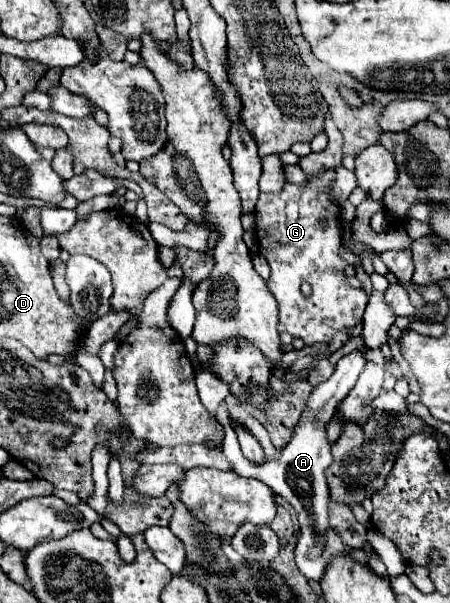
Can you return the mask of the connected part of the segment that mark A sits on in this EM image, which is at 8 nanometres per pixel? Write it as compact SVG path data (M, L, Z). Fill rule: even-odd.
M360 350L342 356L342 360L336 362L334 374L326 382L318 384L312 390L312 394L308 396L306 406L300 414L298 424L296 424L296 430L292 434L292 440L286 444L282 454L278 458L266 458L262 464L250 462L250 460L246 460L246 456L242 456L236 434L230 428L227 407L222 404L217 410L216 418L226 428L226 438L222 442L222 450L224 450L226 458L230 460L230 464L234 466L234 472L244 478L256 478L256 480L268 484L276 494L280 494L296 510L298 520L300 520L300 536L296 542L296 566L308 580L320 580L330 558L346 552L346 546L342 544L340 536L328 524L330 494L328 494L328 484L326 484L324 472L332 464L332 454L330 454L330 440L326 436L326 424L332 420L336 406L354 388L360 372L364 370L364 364L366 364L366 358L364 358L364 352L360 352Z

